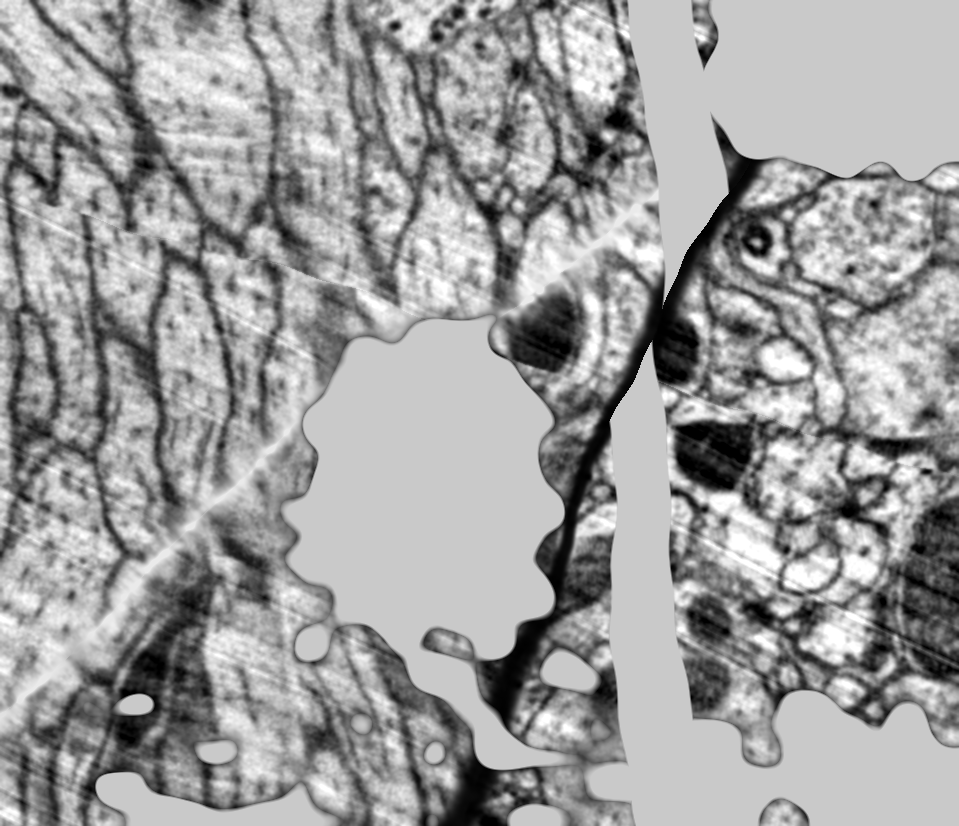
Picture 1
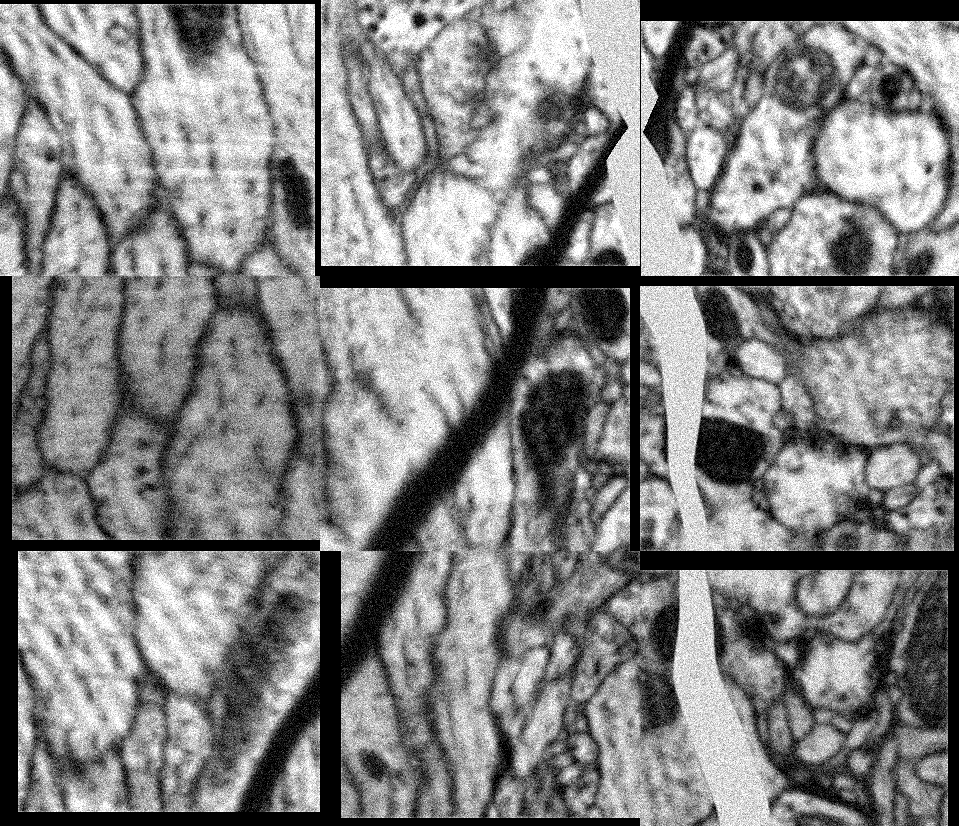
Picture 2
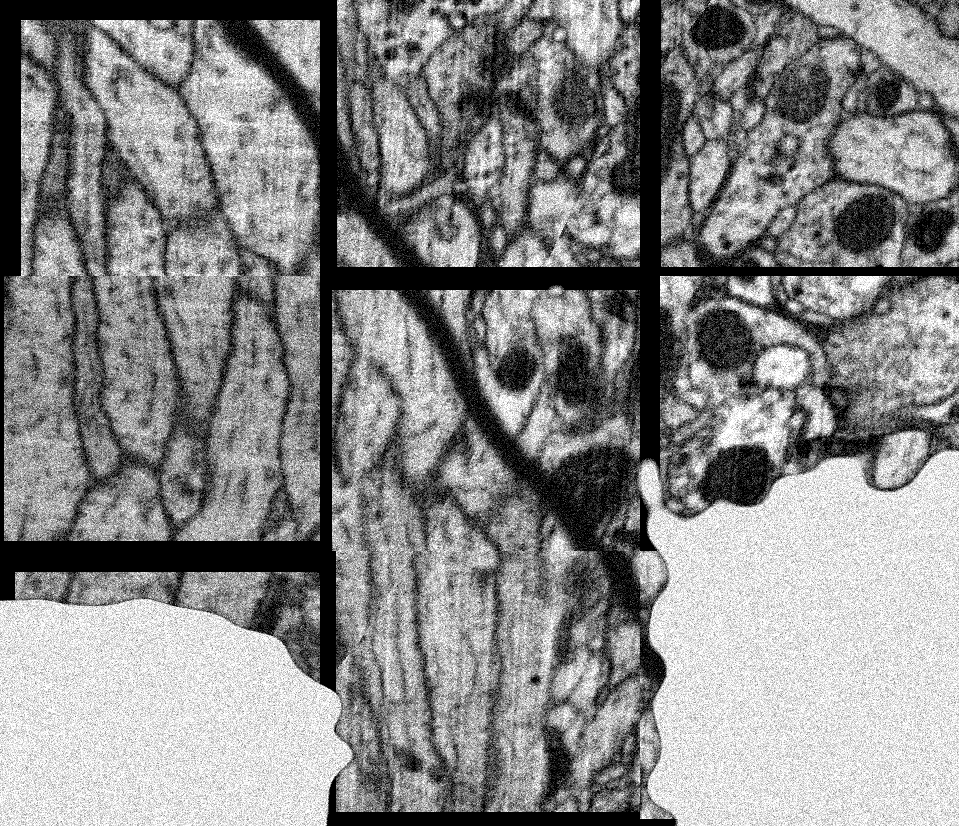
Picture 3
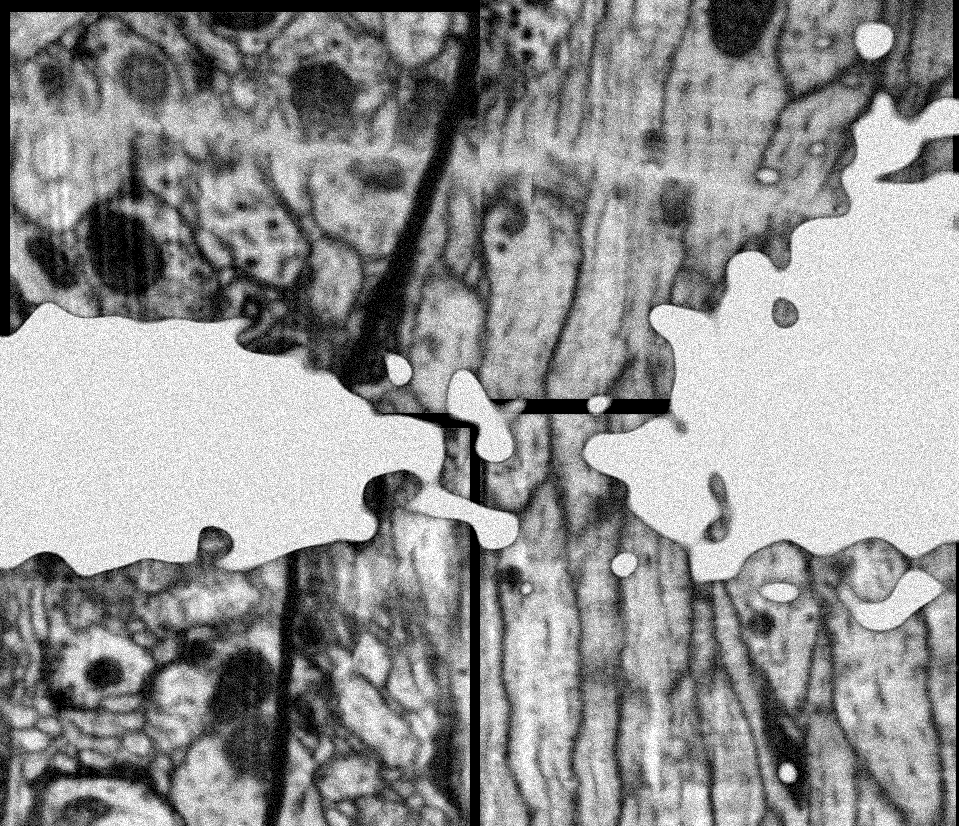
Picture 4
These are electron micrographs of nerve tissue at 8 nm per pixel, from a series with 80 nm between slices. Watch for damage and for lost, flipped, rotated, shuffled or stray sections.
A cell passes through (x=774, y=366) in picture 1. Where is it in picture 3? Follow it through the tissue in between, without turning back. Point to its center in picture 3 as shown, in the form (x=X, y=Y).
(x=780, y=367)

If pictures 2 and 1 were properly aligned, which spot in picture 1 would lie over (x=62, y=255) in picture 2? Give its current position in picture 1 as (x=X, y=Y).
(x=39, y=209)

